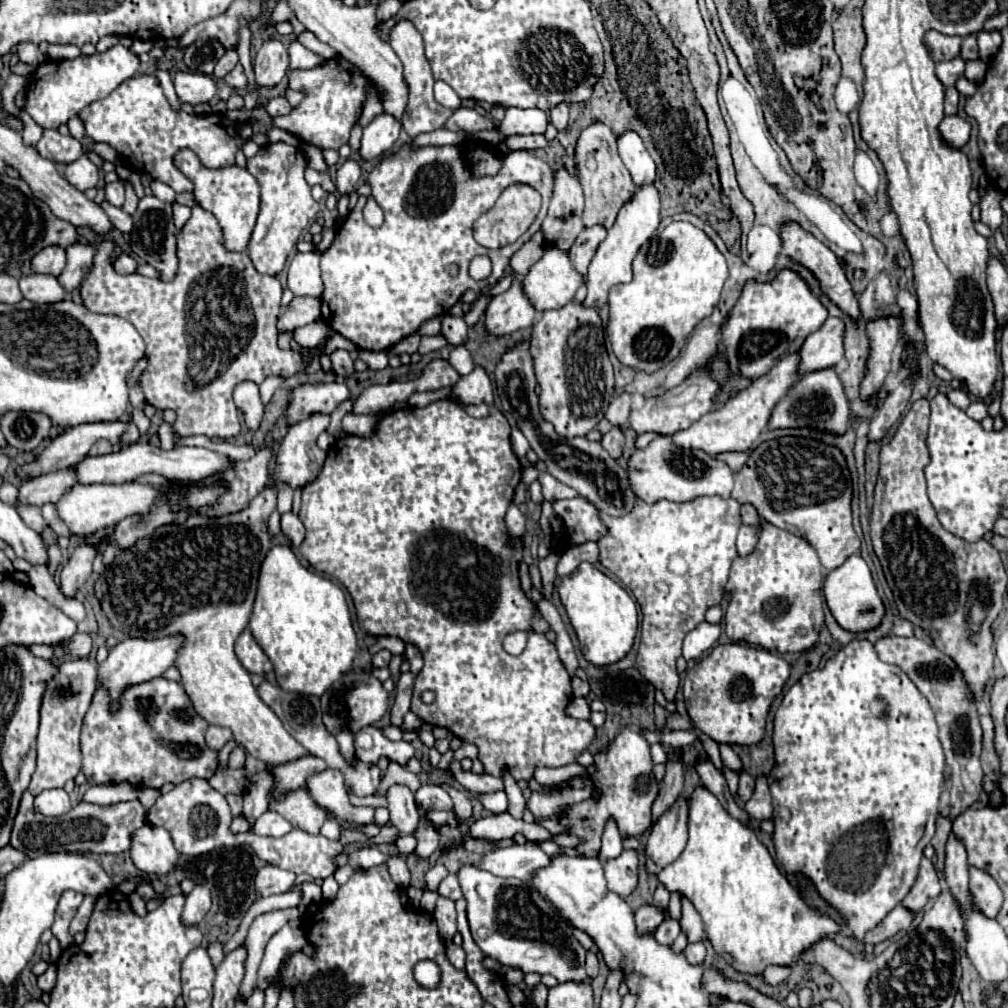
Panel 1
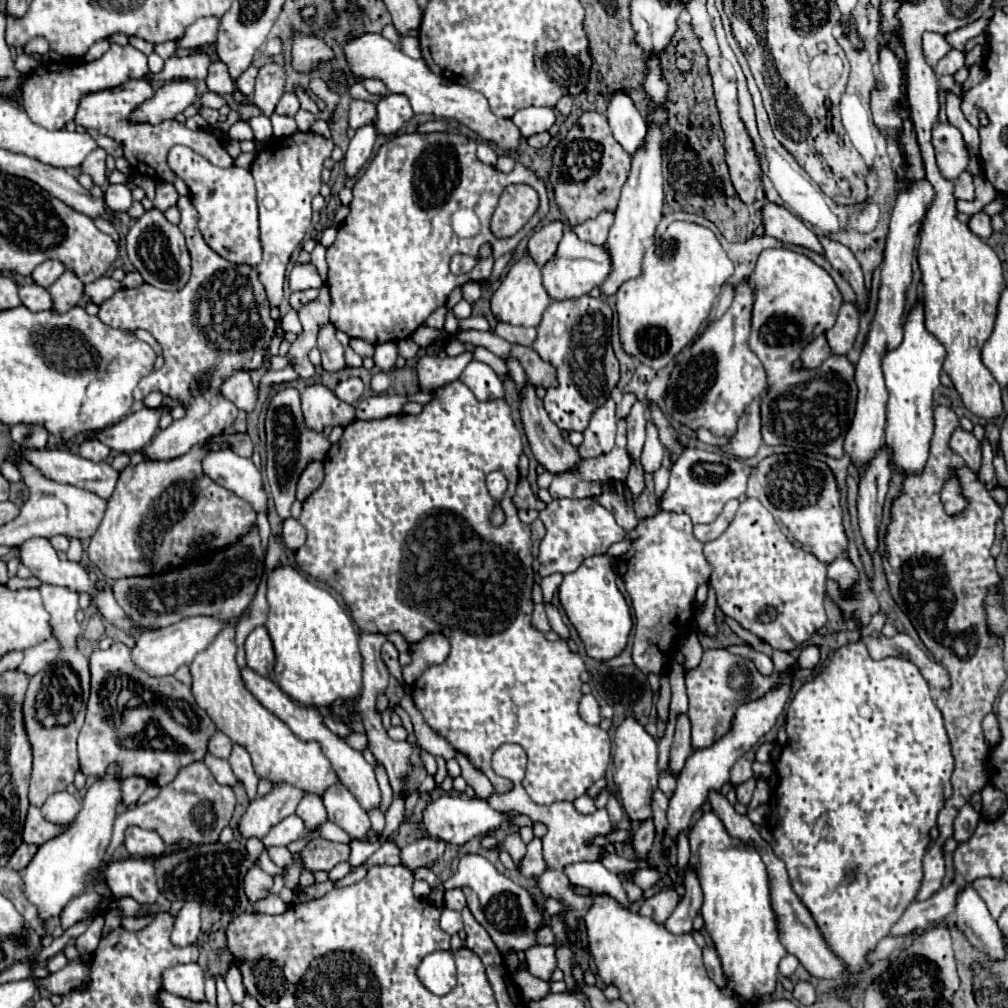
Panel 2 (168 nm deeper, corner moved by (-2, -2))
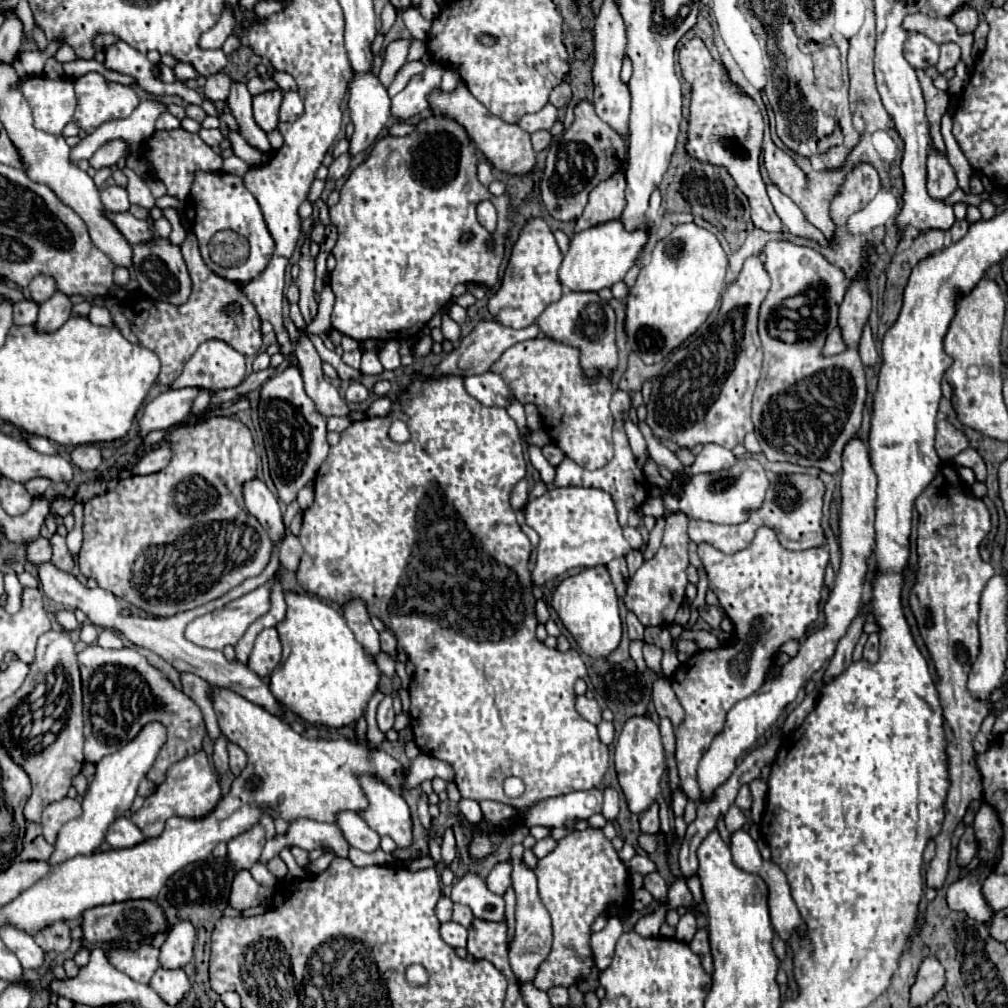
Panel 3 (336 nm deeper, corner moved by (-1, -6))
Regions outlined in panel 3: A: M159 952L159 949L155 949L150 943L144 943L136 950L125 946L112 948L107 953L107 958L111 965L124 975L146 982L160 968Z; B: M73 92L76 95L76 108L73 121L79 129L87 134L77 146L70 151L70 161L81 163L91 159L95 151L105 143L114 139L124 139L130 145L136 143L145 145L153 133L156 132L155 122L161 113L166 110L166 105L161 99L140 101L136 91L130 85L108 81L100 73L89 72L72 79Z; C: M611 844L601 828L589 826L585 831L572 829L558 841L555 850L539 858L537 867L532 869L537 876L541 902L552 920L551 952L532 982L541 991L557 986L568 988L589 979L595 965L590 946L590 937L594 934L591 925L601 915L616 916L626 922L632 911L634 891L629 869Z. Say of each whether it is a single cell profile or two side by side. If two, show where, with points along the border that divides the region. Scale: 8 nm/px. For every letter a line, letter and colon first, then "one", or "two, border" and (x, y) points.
A: one
B: two, border (140, 101), (125, 117), (108, 120), (87, 134)
C: one

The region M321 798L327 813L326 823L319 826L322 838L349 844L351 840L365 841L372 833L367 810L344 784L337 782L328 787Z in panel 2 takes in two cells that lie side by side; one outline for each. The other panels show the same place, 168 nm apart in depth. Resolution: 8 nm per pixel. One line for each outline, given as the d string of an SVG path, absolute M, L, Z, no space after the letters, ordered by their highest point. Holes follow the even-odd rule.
M337 782L328 787L321 798L327 820L342 827L351 840L365 841L372 833L367 810L364 810L344 784Z
M326 820L326 823L319 826L320 828L320 835L324 839L328 839L328 841L334 841L337 843L344 842L345 844L349 844L351 841L351 837L342 829L336 825L336 823L332 823L332 821Z

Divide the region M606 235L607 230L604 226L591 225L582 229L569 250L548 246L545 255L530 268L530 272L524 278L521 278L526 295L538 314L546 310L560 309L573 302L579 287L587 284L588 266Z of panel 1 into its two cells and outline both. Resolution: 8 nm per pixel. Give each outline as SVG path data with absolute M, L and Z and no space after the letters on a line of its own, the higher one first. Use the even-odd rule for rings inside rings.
M597 224L585 227L575 238L574 244L570 246L569 255L578 272L587 274L588 266L590 266L600 242L606 238L606 235L606 228Z
M548 246L545 255L530 268L530 272L521 278L527 297L539 314L546 310L560 309L566 304L573 302L574 295L579 287L587 284L587 274L576 270L570 260L569 250Z

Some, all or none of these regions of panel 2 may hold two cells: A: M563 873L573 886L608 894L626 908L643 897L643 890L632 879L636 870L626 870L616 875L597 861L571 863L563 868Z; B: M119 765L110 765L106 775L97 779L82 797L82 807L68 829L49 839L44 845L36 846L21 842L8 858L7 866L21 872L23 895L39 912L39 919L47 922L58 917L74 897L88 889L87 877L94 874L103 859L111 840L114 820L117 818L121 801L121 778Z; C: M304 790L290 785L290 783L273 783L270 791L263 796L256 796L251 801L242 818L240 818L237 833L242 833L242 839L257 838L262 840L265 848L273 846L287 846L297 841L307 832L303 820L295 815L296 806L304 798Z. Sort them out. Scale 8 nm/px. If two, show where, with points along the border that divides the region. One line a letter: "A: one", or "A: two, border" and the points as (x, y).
A: two, border (617, 874), (623, 889), (629, 903)
B: two, border (38, 846), (30, 861), (20, 871)
C: two, border (294, 814), (279, 820), (262, 839)

